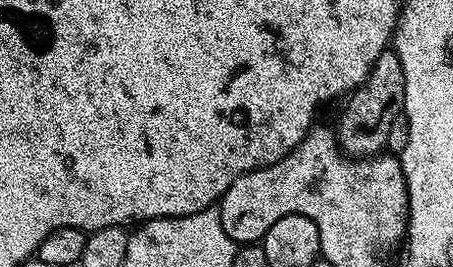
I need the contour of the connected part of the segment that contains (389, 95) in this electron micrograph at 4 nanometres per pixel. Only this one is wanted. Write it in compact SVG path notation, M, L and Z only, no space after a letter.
M385 50L374 62L370 74L347 97L348 109L340 116L338 139L346 156L363 158L383 153L392 136L396 119L401 119L406 94L406 78L402 74L402 62L395 51Z

